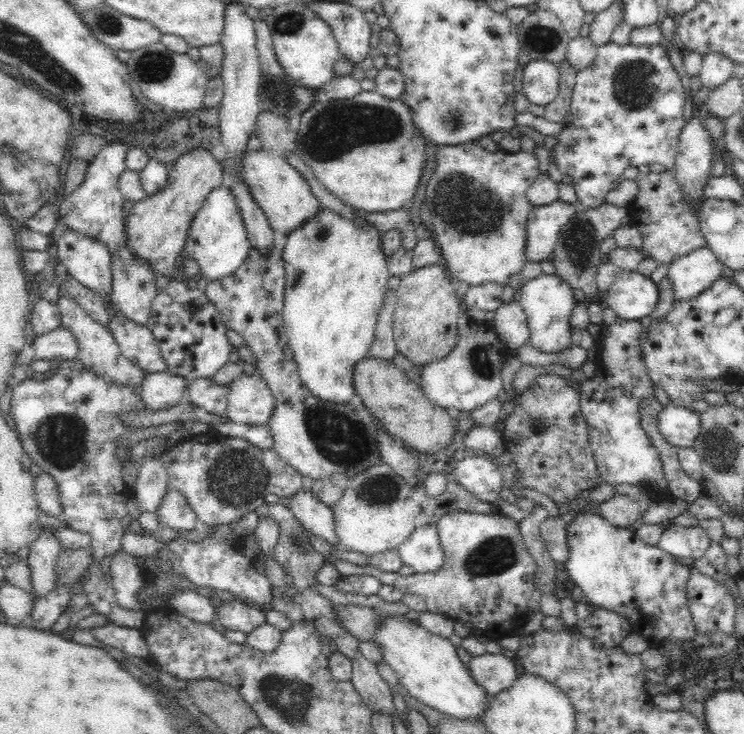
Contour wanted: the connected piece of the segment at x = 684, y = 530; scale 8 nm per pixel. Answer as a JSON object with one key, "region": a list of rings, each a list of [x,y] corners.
{"region":[[[672,524],[663,532],[658,546],[676,559],[684,557],[698,560],[702,558],[711,541],[710,535],[699,525],[686,527]]]}

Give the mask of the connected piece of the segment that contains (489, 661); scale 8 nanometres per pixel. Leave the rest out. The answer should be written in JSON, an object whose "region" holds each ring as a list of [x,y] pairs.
{"region":[[[504,652],[473,656],[468,669],[470,676],[492,697],[512,686],[519,677],[516,664]]]}

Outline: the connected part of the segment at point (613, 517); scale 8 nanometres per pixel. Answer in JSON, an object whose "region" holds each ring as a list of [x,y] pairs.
{"region":[[[614,493],[607,501],[596,506],[598,514],[613,526],[625,528],[632,526],[640,518],[640,506],[628,495]]]}

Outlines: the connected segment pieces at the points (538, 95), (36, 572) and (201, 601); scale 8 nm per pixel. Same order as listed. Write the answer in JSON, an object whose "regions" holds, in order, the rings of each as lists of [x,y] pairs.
{"regions":[[[[530,59],[522,69],[521,93],[528,102],[546,106],[558,96],[560,81],[558,65],[549,60]]],[[[43,528],[29,548],[27,565],[30,569],[30,584],[32,585],[31,597],[34,601],[48,596],[56,587],[56,560],[62,547],[54,537],[49,537]]],[[[194,589],[192,591],[178,592],[178,594],[174,594],[170,598],[169,606],[200,624],[212,625],[218,620],[216,608],[212,605],[206,593],[202,591]]]]}

